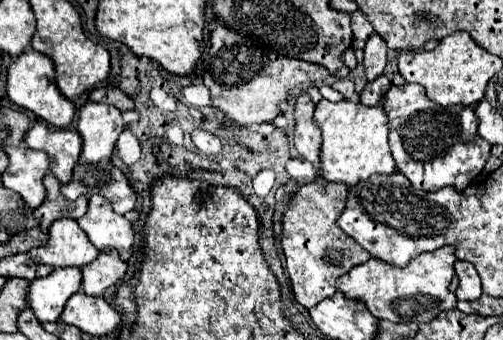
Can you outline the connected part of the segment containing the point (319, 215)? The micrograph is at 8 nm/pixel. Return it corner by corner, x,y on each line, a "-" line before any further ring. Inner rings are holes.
318,179
300,187
294,195
292,205
284,213
282,229
282,251
286,259
286,269
292,283
292,293
300,305
312,309
312,305
322,303
324,299
336,293
338,277
346,275
352,267
362,265
370,255
350,239
336,223
338,215
346,207
348,187
340,183
328,183

